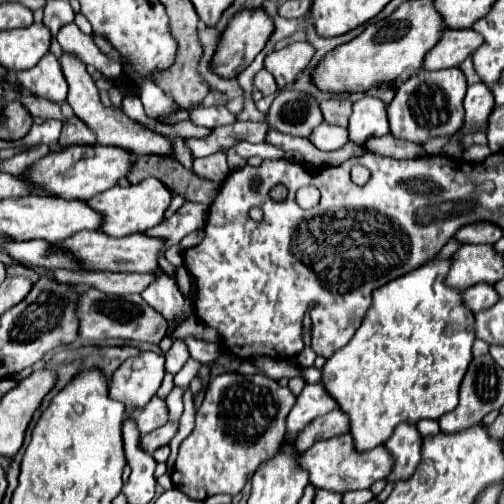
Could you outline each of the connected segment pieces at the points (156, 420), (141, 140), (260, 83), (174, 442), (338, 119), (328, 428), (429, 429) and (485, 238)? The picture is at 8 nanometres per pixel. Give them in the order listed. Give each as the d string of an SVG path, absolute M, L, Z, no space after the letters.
M152 397L144 407L144 411L136 415L136 427L140 435L146 435L166 423L168 423L168 409L166 409L166 403L160 401L160 397Z
M64 53L60 57L60 63L62 63L62 71L66 75L66 81L68 81L68 93L70 93L70 107L72 111L76 113L78 119L82 119L96 135L98 139L98 145L112 145L112 147L120 147L120 149L126 149L134 155L162 155L162 157L174 157L174 145L170 141L170 137L166 135L160 135L156 131L150 131L146 125L126 117L124 111L120 109L112 109L112 107L104 107L100 97L98 97L98 89L92 81L92 77L88 75L86 71L86 65L70 55L70 53Z
M262 69L262 71L254 77L254 85L256 85L256 89L262 91L262 95L272 95L272 93L278 91L278 85L276 85L272 73L268 73L266 69Z
M186 388L183 395L183 403L184 412L179 419L178 432L169 443L171 453L166 462L168 474L171 474L173 471L180 444L190 435L195 425L196 410L194 409L193 397L189 388Z
M332 97L332 99L322 101L320 103L320 109L322 109L322 115L324 115L324 121L326 123L348 127L348 117L352 113L352 101Z
M334 409L332 413L324 417L316 417L312 425L308 425L298 437L296 437L296 451L304 453L312 443L320 439L332 439L338 435L344 435L348 431L348 417L340 409Z
M420 421L416 427L418 427L420 437L428 437L428 435L438 435L440 433L440 427L438 427L436 421Z
M476 223L476 225L466 225L454 233L454 239L458 243L488 243L494 245L502 237L502 231L496 229L496 225L488 223Z

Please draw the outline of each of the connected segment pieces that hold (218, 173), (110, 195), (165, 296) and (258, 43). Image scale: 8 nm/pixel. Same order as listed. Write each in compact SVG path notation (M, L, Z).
M216 153L212 157L204 157L204 159L194 159L192 169L198 177L202 179L210 179L214 183L222 183L224 177L230 173L228 169L227 158L224 153Z
M154 177L144 179L138 185L128 185L128 187L112 187L104 193L98 193L88 201L88 205L102 215L102 233L108 233L110 237L124 237L132 233L142 233L150 227L156 227L164 219L164 211L172 201L172 193L160 185Z
M160 267L154 269L154 281L142 291L142 297L156 311L164 313L168 321L172 321L174 315L192 315L192 305L186 303L176 287L176 281L172 281Z
M254 7L248 11L236 13L234 19L230 21L222 41L220 41L220 47L214 55L214 59L212 59L212 69L220 77L228 77L228 79L240 75L254 61L254 57L264 49L264 45L268 43L272 33L274 33L274 21L262 7Z

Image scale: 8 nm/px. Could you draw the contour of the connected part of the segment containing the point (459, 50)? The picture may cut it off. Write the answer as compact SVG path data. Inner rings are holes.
M446 29L438 45L424 59L422 69L436 71L436 69L458 67L482 43L484 43L484 37L474 29Z

